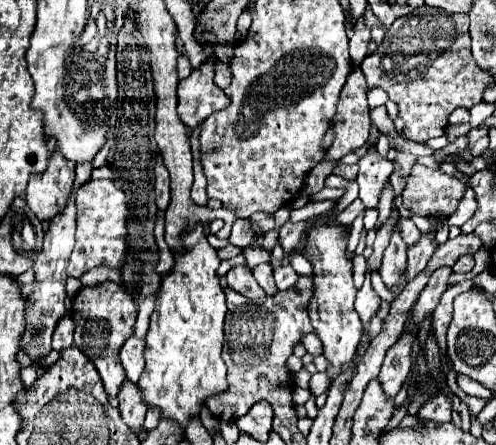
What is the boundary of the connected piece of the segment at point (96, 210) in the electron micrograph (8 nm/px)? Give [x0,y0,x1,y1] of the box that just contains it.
[67,179,129,277]

